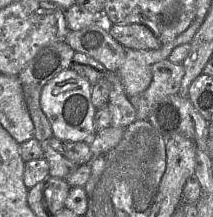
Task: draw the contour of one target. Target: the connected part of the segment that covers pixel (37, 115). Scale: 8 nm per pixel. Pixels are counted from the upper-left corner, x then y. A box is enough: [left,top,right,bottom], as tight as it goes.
[17,41,75,142]

